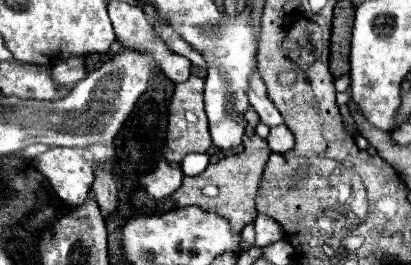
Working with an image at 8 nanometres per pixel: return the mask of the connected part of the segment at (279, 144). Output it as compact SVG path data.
M279 124L279 126L273 126L273 128L271 128L267 142L269 142L269 148L271 148L273 152L285 154L285 152L289 152L289 150L293 148L295 138L293 138L291 130L289 130L285 124Z

